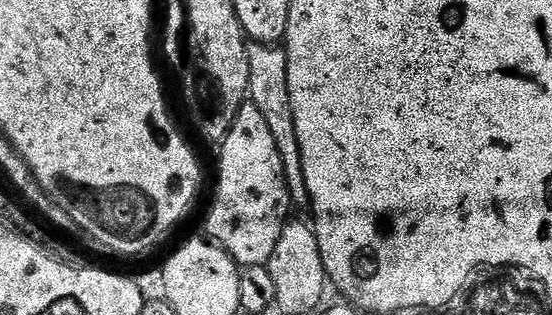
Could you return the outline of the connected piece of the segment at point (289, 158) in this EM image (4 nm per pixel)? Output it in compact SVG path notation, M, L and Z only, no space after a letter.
M250 44L248 52L249 105L260 108L260 116L276 139L276 152L280 152L280 164L284 164L284 176L288 184L290 201L295 207L309 207L310 197L304 184L304 168L300 160L300 144L296 140L296 120L292 116L292 96L288 92L288 60L286 51L278 44Z

